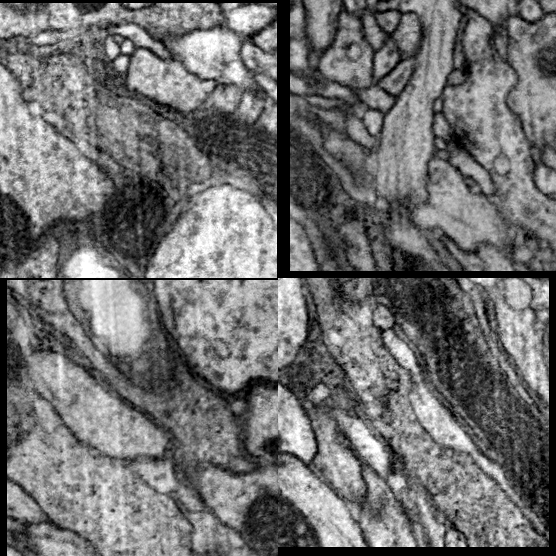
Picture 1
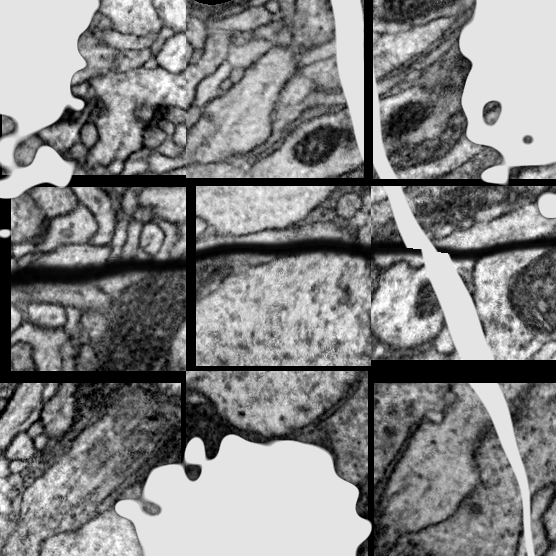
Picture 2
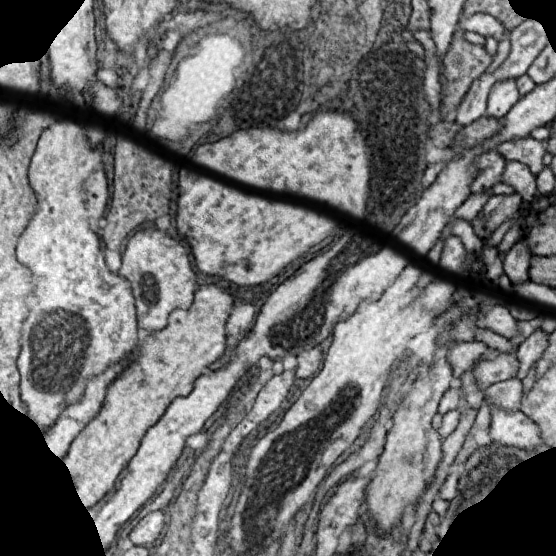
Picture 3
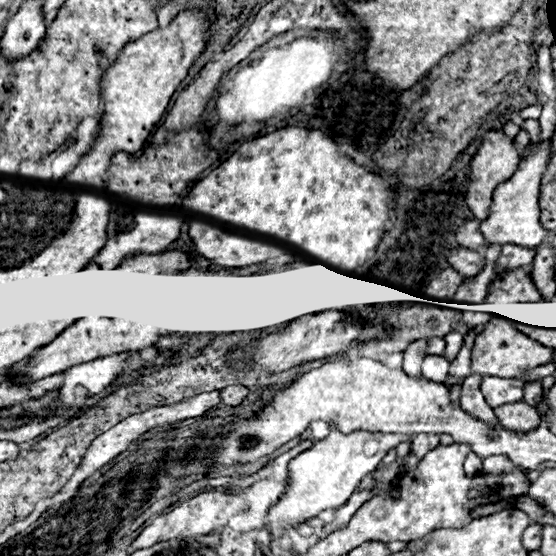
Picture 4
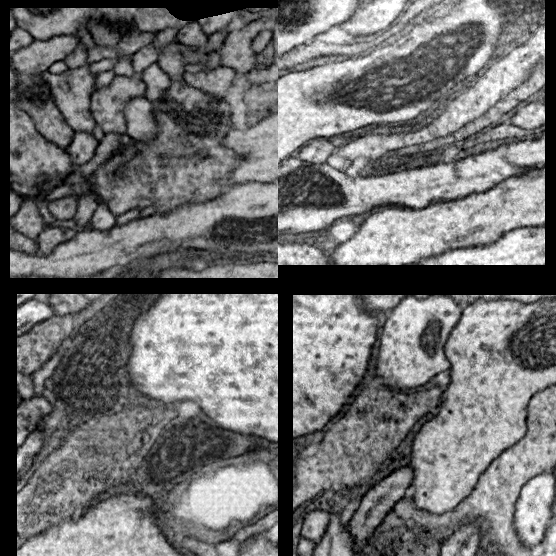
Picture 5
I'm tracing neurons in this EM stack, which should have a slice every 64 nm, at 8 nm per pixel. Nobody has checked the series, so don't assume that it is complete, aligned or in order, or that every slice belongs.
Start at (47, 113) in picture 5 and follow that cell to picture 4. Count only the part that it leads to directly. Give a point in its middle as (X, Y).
(520, 417)

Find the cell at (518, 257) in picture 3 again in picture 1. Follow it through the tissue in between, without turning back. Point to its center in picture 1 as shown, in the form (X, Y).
(386, 59)

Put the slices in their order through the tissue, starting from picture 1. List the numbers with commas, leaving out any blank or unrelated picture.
1, 4, 2, 3, 5

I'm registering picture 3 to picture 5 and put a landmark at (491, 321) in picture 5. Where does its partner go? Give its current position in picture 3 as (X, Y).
(109, 333)

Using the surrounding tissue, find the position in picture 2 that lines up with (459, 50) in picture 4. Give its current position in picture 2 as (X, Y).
(97, 522)

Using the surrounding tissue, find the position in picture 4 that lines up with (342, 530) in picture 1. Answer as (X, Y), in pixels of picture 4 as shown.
(23, 335)

